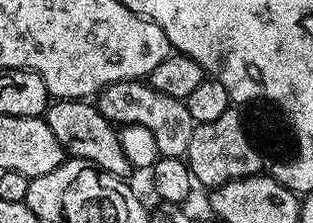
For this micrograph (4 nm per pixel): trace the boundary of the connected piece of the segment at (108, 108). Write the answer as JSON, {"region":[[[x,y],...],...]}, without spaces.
{"region":[[[119,81],[105,86],[97,96],[96,106],[101,115],[119,126],[130,124],[148,127],[153,134],[159,154],[164,157],[181,157],[188,152],[190,136],[193,134],[195,121],[190,116],[183,101],[173,96],[162,95],[154,91],[144,81]]]}

